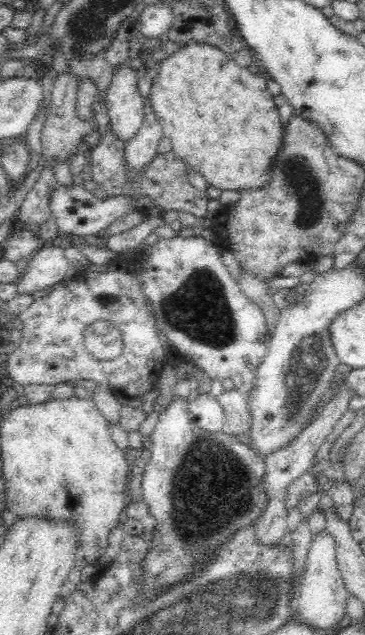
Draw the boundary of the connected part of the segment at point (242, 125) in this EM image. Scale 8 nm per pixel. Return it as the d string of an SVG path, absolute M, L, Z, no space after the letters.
M191 41L168 54L154 65L156 76L151 79L148 98L162 128L162 136L172 143L172 151L191 169L203 175L209 185L221 190L254 189L270 176L268 166L281 146L283 122L273 97L265 86L267 76L254 75L240 67L229 53L213 44Z

